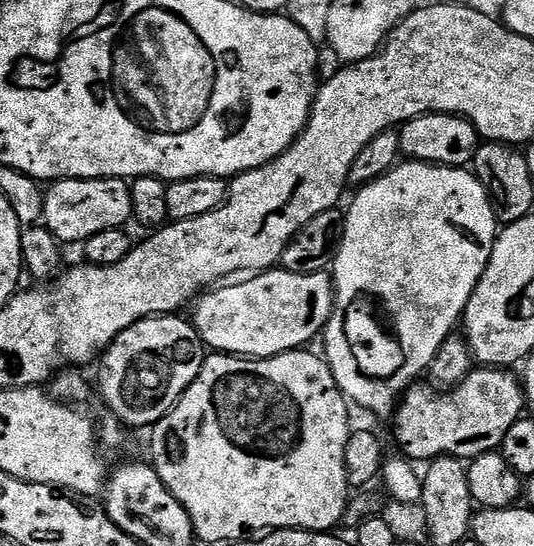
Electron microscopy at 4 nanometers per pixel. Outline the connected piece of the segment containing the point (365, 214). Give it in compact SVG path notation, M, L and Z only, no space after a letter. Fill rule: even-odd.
M406 159L389 169L380 179L361 186L355 193L358 194L355 195L350 210L347 208L344 213L346 218L344 239L340 243L340 251L332 266L334 310L324 330L324 338L326 337L324 360L329 365L340 391L346 396L347 402L354 404L355 401L360 408L367 409L378 417L393 418L400 404L400 398L425 374L436 351L440 351L440 343L444 343L444 339L455 332L457 325L454 324L457 321L459 324L463 320L468 299L472 291L476 291L478 281L488 267L494 241L500 232L500 223L494 218L490 196L486 194L473 172L466 167L451 169L449 165L429 165L426 161Z

